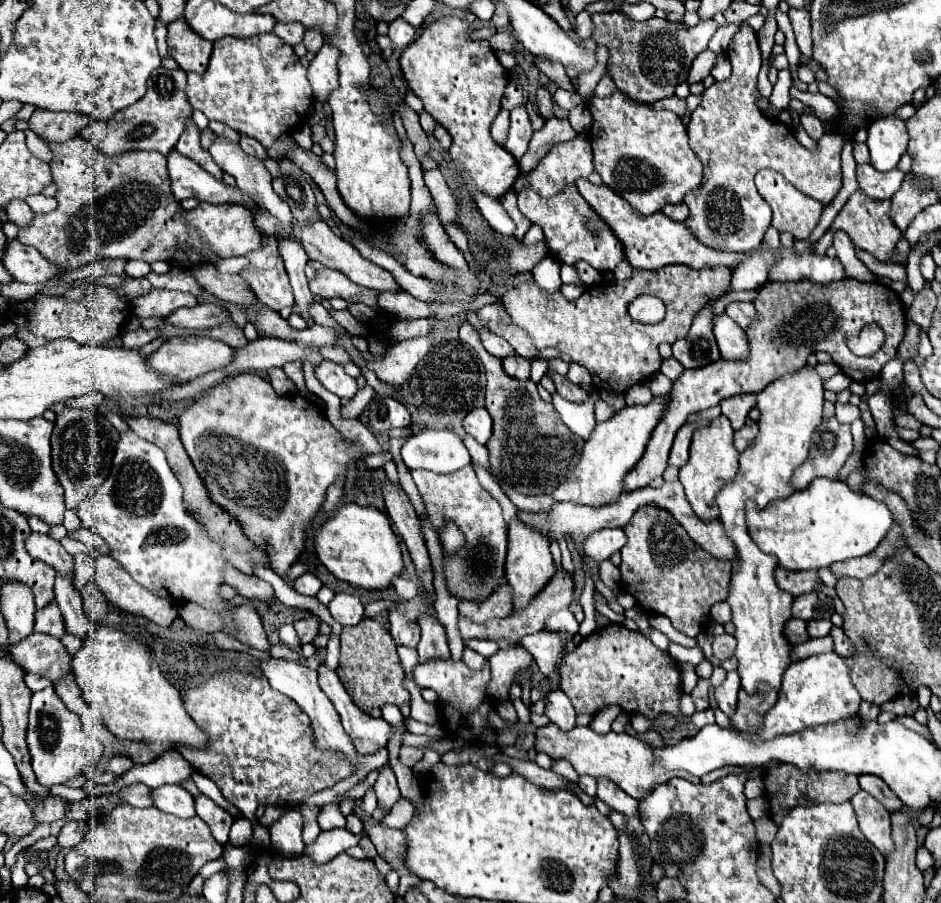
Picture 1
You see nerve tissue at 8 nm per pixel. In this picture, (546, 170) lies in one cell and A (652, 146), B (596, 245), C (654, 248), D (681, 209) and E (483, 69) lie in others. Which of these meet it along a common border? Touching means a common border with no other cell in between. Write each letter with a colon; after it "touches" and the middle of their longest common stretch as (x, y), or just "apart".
A: touches (591, 150)
B: touches (540, 194)
C: touches (580, 179)
D: apart
E: touches (515, 181)

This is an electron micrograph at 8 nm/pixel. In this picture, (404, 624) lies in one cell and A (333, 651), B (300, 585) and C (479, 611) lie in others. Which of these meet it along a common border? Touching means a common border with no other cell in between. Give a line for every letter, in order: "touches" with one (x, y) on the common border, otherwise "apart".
A: apart
B: apart
C: apart

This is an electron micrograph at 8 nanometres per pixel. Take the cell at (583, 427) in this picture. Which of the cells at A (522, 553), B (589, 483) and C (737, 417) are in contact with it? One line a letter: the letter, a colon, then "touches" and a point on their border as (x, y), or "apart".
A: apart
B: touches (591, 431)
C: apart

